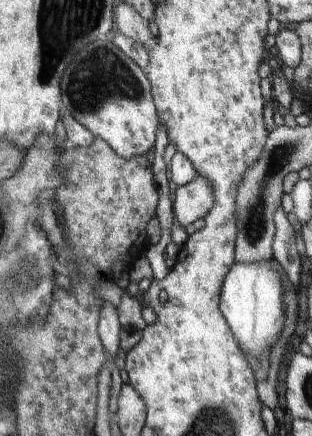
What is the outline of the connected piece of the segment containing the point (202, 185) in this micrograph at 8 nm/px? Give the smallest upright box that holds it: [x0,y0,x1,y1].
[172,174,214,228]

